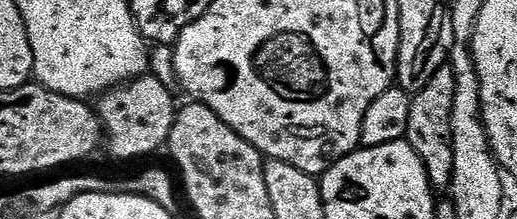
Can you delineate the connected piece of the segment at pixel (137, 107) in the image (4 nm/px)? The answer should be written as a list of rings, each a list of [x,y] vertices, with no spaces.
[[[150,74],[128,80],[118,88],[111,88],[97,100],[97,115],[105,133],[105,148],[119,160],[135,160],[147,156],[166,145],[175,125],[177,103],[172,89],[161,86]]]

